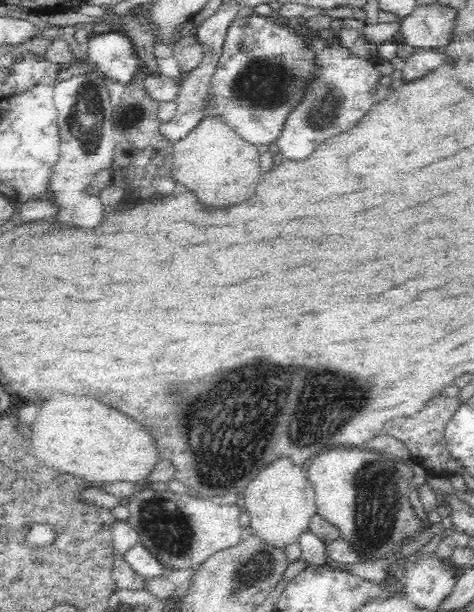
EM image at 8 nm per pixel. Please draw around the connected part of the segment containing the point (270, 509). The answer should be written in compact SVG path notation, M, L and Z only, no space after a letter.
M278 458L268 464L264 470L256 474L243 490L241 506L246 508L249 521L249 531L256 532L260 538L274 546L284 546L294 543L300 536L310 519L317 514L317 504L314 485L309 481L306 464L298 464L290 458Z

